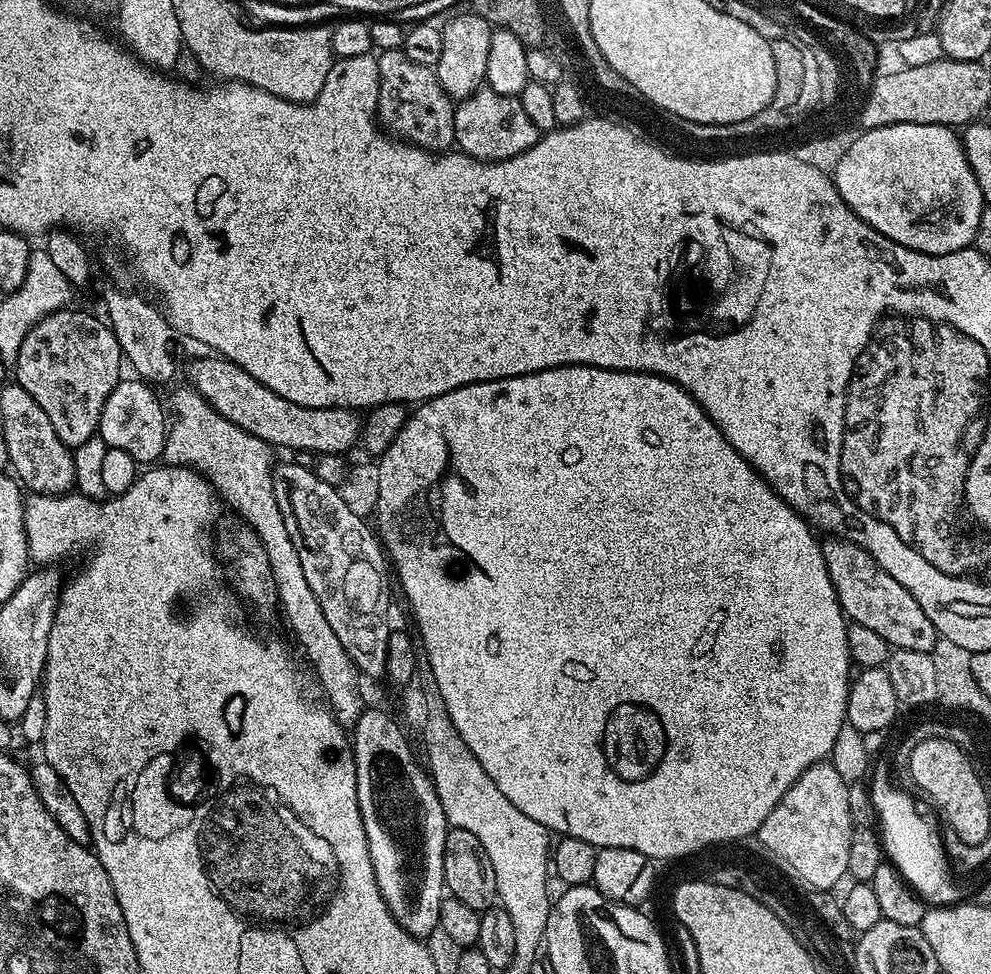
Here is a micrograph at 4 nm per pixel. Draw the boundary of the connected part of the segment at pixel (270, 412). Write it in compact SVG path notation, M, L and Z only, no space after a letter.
M204 354L188 364L187 383L201 392L234 426L242 426L254 438L262 438L262 442L271 444L273 449L292 448L293 453L313 452L341 455L347 454L360 443L361 417L350 408L311 408L298 406L298 402L290 402L282 398L282 394L274 394L270 386L262 386L242 366L225 360L215 354Z

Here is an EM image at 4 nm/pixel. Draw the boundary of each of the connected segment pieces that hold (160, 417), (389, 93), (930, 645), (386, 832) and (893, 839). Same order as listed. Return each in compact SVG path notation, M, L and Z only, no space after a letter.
M139 378L131 379L121 379L114 386L110 398L106 398L106 406L102 406L98 435L105 440L108 448L124 450L130 454L137 465L152 466L163 457L170 424L166 416L164 420L164 408L156 397L157 389Z
M386 49L378 56L380 62L380 97L376 107L379 123L393 137L399 138L428 152L444 154L455 145L454 114L456 104L442 90L435 68L410 62L401 49Z
M828 538L823 541L822 547L830 582L834 582L838 602L849 621L869 627L887 640L889 647L934 651L940 639L939 632L930 618L926 618L926 610L918 606L914 594L910 594L902 582L890 578L890 574L886 574L886 570L882 570L882 566L878 566L878 562L874 562L874 558L870 558L870 554L854 542Z
M370 706L365 707L355 727L351 729L350 743L356 759L358 810L362 814L362 826L366 830L368 853L374 866L378 890L398 926L402 926L412 936L428 938L432 931L437 931L440 902L446 895L442 858L449 825L442 810L442 803L439 802L429 773L412 754L403 730L386 713Z
M880 768L871 773L870 791L876 819L880 829L880 839L884 855L892 865L904 875L904 880L932 906L951 906L961 899L960 888L955 884L950 871L948 856L944 852L944 844L937 825L932 825L922 813L916 809L916 804L900 788L895 788L888 781L888 772Z

